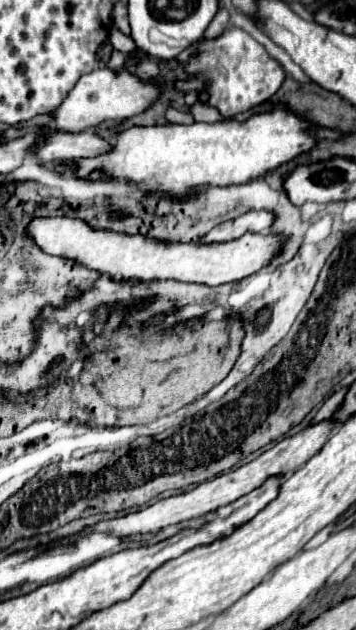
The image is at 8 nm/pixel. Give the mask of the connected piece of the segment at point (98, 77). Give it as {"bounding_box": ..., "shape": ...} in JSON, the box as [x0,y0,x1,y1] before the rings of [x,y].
{"bounding_box":[49,67,159,133],"shape":[[[99,67],[77,81],[69,97],[65,97],[65,101],[57,107],[57,111],[53,111],[55,121],[49,125],[53,125],[55,129],[79,133],[107,119],[127,119],[139,115],[157,99],[157,95],[159,95],[159,87],[155,83],[143,83],[137,79],[135,73],[127,69],[113,71],[109,67]]]}

